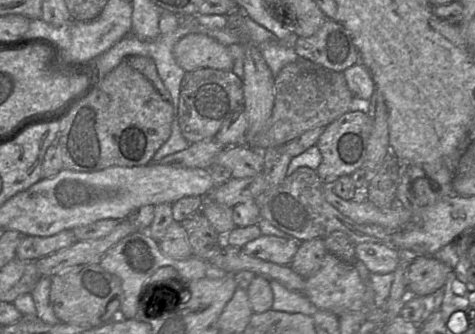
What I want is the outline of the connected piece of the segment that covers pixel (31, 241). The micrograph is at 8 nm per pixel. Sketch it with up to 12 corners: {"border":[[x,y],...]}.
{"border":[[72,230],[24,236],[16,258],[36,261],[77,241]]}

